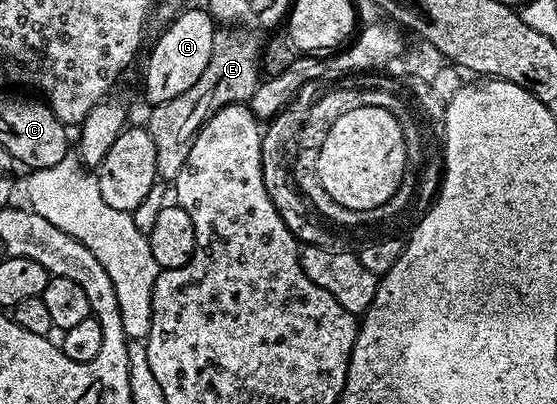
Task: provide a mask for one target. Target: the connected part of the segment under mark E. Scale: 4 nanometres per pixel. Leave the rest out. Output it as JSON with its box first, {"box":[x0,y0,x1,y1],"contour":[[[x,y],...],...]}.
{"box":[146,28,262,180],"contour":[[[220,28],[214,36],[214,48],[210,52],[210,64],[206,72],[198,76],[198,84],[174,100],[155,103],[152,115],[146,121],[148,134],[154,140],[156,173],[161,179],[174,180],[194,148],[198,132],[224,106],[251,103],[254,92],[262,81],[262,42],[247,28]]]}

